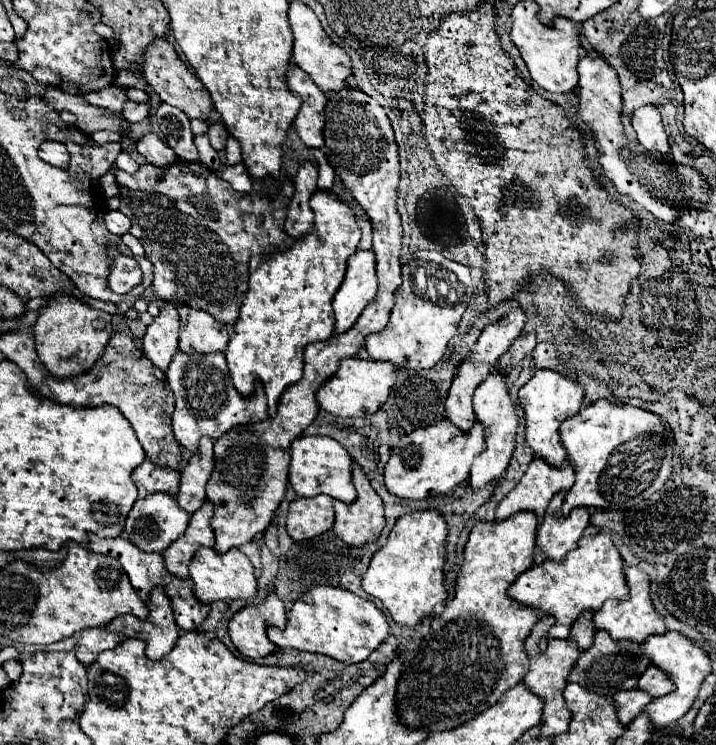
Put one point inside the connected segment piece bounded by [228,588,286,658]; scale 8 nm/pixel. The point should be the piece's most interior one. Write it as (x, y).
(247, 628)

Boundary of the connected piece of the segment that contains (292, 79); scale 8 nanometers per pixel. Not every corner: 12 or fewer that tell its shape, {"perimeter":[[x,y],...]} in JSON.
{"perimeter":[[288,64],[286,86],[302,100],[292,128],[312,148],[324,144],[326,94]]}

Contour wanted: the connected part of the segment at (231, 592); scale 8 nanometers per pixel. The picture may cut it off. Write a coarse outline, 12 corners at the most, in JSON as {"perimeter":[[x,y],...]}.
{"perimeter":[[200,546],[190,562],[204,604],[252,598],[254,566],[238,548]]}

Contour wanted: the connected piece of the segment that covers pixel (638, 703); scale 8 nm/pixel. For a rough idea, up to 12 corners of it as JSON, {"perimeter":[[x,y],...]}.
{"perimeter":[[638,688],[614,696],[620,724],[628,724],[652,698]]}

